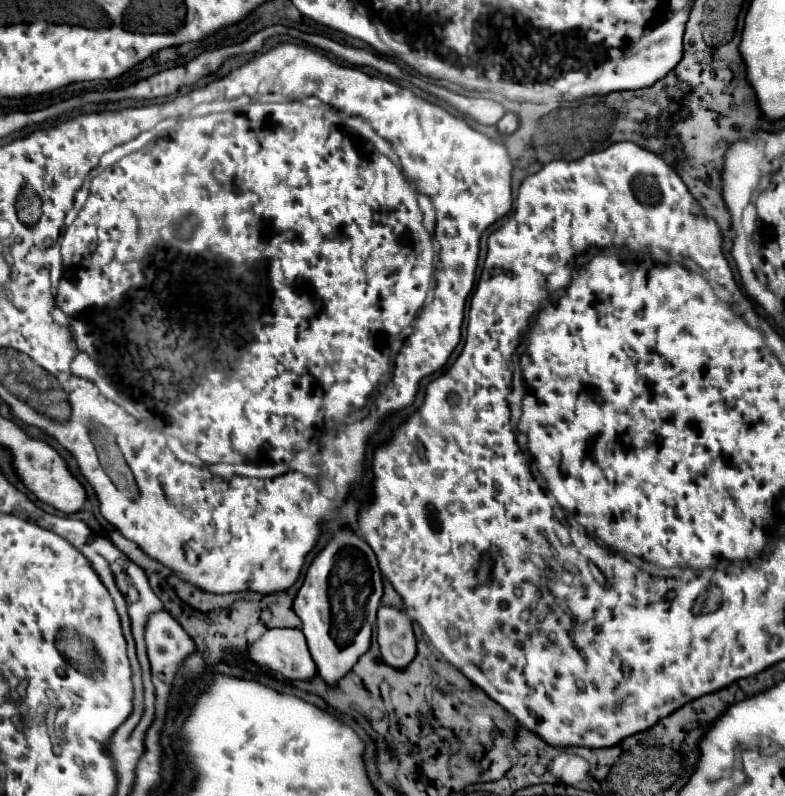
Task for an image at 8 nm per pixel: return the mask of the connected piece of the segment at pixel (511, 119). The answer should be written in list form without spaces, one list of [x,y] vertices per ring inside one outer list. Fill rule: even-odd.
[[[505,114],[505,116],[497,122],[497,130],[499,130],[499,134],[511,134],[511,132],[515,132],[517,124],[519,124],[519,120],[517,120],[515,114]]]

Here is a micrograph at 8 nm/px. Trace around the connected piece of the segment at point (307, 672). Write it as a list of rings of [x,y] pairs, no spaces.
[[[269,628],[251,644],[249,656],[287,680],[309,680],[317,670],[305,636],[297,628]]]

